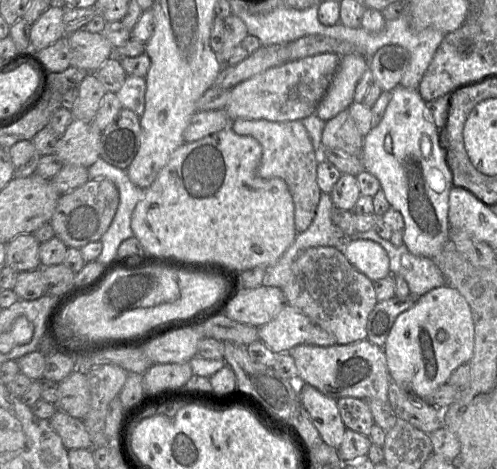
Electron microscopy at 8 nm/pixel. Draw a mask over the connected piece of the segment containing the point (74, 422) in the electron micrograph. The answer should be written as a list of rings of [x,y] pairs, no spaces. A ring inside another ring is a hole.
[[[56,410],[49,421],[67,450],[91,449],[91,440],[81,419]]]

